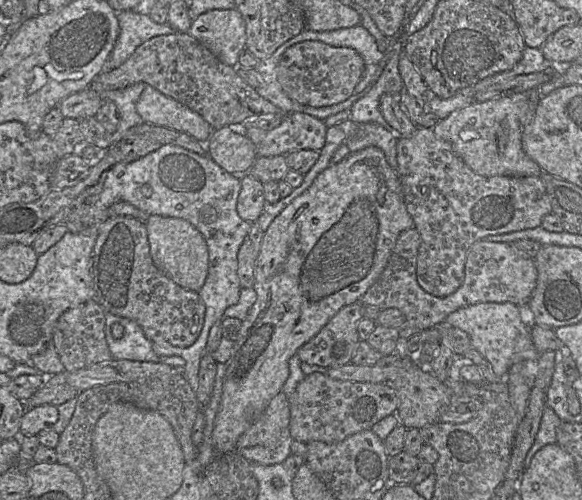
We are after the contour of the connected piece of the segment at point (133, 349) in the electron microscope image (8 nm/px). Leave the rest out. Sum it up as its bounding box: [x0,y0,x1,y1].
[105,312,186,372]

